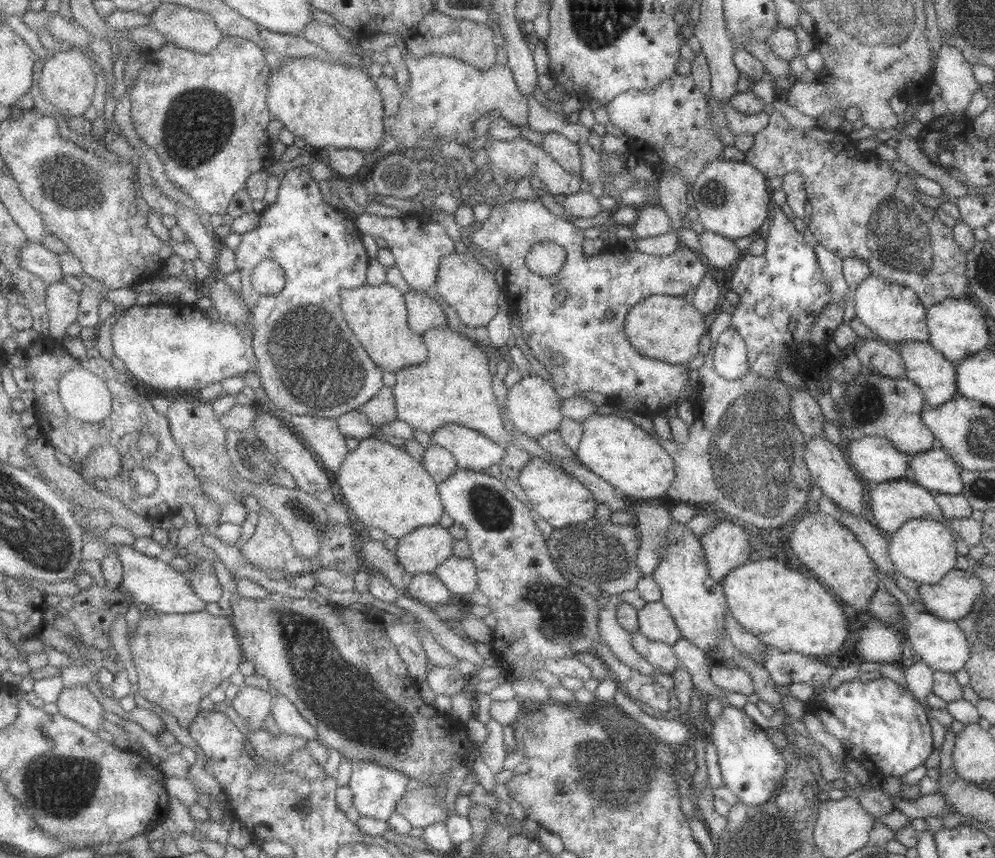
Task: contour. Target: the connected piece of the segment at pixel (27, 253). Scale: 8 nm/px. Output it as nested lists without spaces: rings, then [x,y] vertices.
[[[30,241],[21,248],[21,265],[30,272],[42,277],[49,285],[64,278],[60,255],[46,248],[41,241]]]

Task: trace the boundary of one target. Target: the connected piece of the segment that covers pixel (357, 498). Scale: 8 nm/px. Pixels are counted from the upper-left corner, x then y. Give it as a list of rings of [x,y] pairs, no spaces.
[[[378,436],[360,441],[358,448],[347,456],[336,480],[346,503],[369,529],[380,528],[388,535],[399,539],[412,534],[417,528],[439,525],[444,514],[447,514],[440,484],[432,477],[424,462],[414,458],[406,447],[394,446]]]

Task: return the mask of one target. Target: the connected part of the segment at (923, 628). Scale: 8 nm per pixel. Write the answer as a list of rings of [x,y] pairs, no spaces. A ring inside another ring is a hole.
[[[924,611],[918,619],[908,626],[908,644],[913,647],[916,656],[920,656],[935,671],[955,673],[968,662],[971,657],[970,643],[966,633],[959,628],[956,621],[946,621]]]

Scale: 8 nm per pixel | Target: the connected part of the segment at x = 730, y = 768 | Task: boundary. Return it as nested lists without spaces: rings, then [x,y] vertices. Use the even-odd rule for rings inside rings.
[[[734,706],[723,708],[716,722],[709,723],[708,726],[707,733],[717,748],[723,782],[739,798],[740,805],[758,806],[770,800],[779,780],[786,774],[789,765],[787,752],[778,751],[774,742],[768,738],[764,731],[765,729],[754,723],[746,715],[743,708],[737,709]]]

